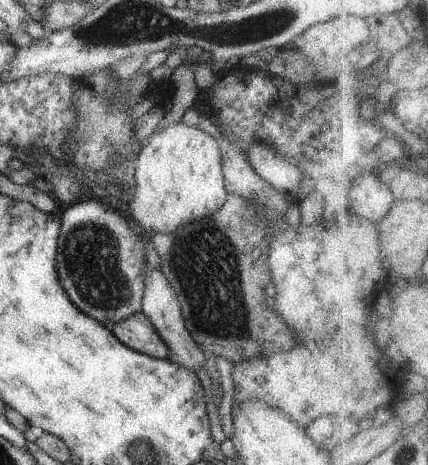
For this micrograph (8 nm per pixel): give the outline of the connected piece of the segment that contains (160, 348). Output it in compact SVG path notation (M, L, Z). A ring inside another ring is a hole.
M140 311L125 320L115 322L112 334L130 350L155 359L170 359L169 346L161 340L159 332Z

